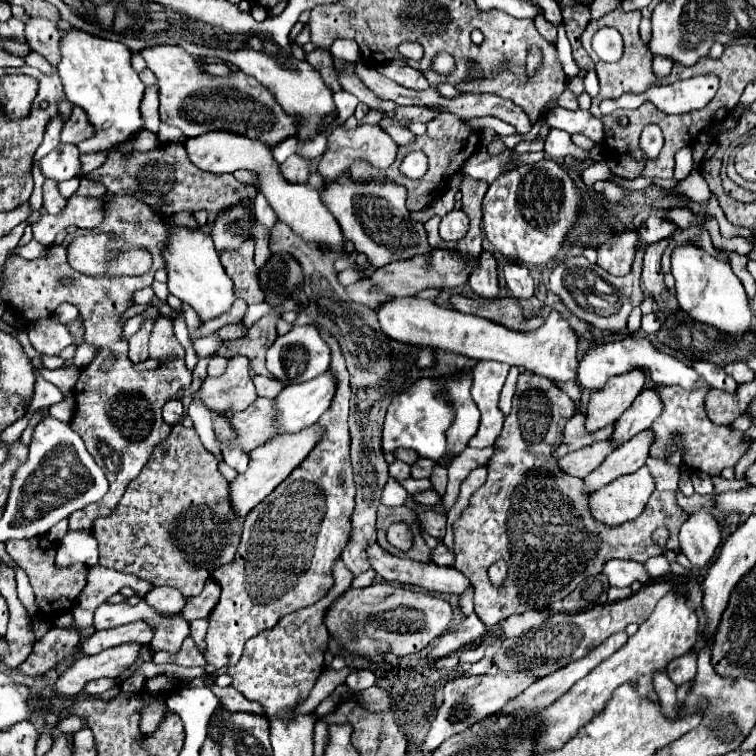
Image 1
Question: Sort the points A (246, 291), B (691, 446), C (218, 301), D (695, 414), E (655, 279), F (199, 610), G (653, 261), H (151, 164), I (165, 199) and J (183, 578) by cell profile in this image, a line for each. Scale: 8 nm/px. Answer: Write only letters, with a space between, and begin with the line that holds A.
A
B D
C
E G
F
H I
J

